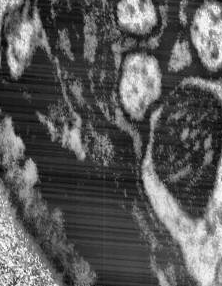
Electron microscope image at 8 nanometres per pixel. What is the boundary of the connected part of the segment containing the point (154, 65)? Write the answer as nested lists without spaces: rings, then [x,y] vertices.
[[[130,51],[124,57],[120,81],[118,81],[118,99],[134,123],[144,123],[148,111],[164,95],[164,71],[160,59],[148,51]]]

